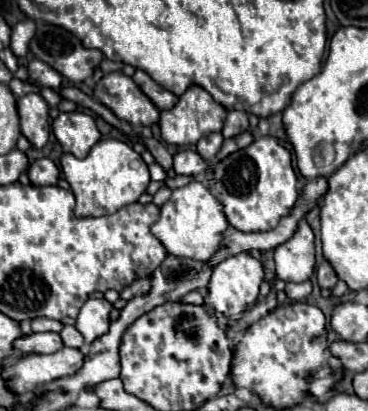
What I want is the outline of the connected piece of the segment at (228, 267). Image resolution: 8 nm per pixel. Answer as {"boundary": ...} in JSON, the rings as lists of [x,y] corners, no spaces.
{"boundary":[[[238,254],[238,256],[232,256],[224,262],[220,262],[214,272],[212,272],[212,278],[210,278],[210,284],[208,284],[208,302],[220,312],[224,314],[226,318],[230,320],[238,320],[242,318],[242,314],[252,308],[258,300],[258,290],[260,290],[260,284],[264,282],[264,268],[262,264],[252,258],[250,254]]]}

